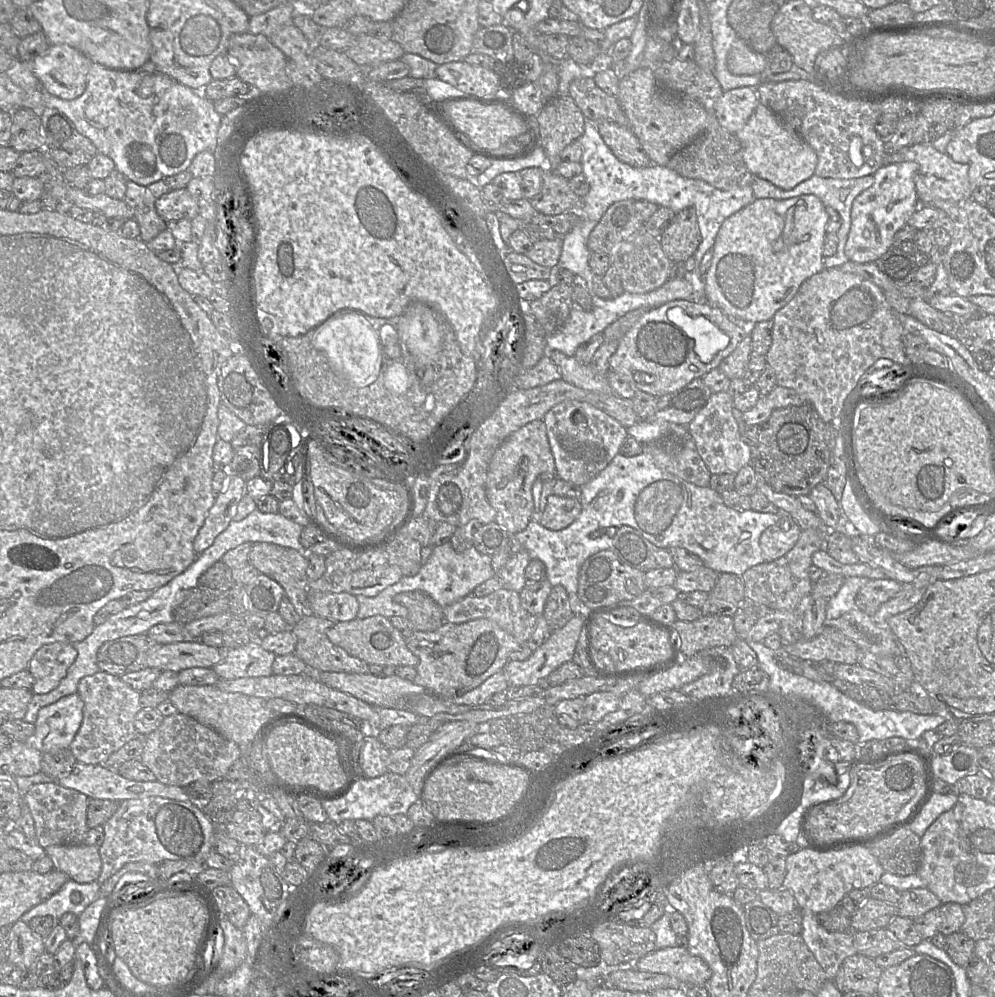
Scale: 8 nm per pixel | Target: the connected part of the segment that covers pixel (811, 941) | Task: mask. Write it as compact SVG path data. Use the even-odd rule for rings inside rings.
M800 909L803 929L801 936L815 956L829 981L835 978L845 958L857 953L853 943L853 932L831 932L818 921L817 914L809 909Z

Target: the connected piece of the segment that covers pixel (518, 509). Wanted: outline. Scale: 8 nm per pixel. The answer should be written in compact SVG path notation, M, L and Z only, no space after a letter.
M535 420L522 426L495 450L488 466L485 490L490 505L496 511L494 522L508 534L516 534L527 527L534 511L532 485L547 470L556 473L543 420Z

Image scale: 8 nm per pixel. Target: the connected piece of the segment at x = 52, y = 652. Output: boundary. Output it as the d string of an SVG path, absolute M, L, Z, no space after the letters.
M53 642L41 646L27 668L34 677L32 693L44 694L54 690L66 676L77 654L76 648L70 643Z

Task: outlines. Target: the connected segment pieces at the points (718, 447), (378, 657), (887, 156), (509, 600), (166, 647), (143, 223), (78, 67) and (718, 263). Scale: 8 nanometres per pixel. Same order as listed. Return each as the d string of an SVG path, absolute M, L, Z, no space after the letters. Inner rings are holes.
M727 391L714 392L706 405L687 425L689 436L712 474L736 474L743 466L750 464L750 449L742 441L739 426L733 414L733 397Z
M382 615L334 622L334 624L327 629L327 637L333 644L341 647L350 655L366 662L368 665L378 664L393 665L396 667L416 667L419 663L419 658L408 649L402 634L392 625L389 618Z
M931 143L906 146L893 153L884 152L884 164L914 161L919 168L914 176L919 203L935 199L961 201L971 198L973 188L969 181L969 165L955 162L947 153L941 153Z
M503 588L483 597L467 595L444 608L444 620L449 623L460 624L479 618L496 623L520 644L526 644L537 621L537 616L531 615L521 606L518 592Z
M200 640L154 645L147 657L147 667L174 672L194 667L213 668L222 661L224 653L225 649L207 646Z
M128 181L123 200L133 210L133 218L140 227L142 241L149 242L167 229L167 222L156 211L156 199L146 186Z
M51 45L48 51L31 62L34 75L53 96L73 100L86 90L91 60L67 45Z
M803 194L787 199L756 198L726 218L719 228L712 248L711 266L704 275L705 301L731 319L754 323L772 320L806 279L825 269L823 246L828 221L826 207L815 195Z

